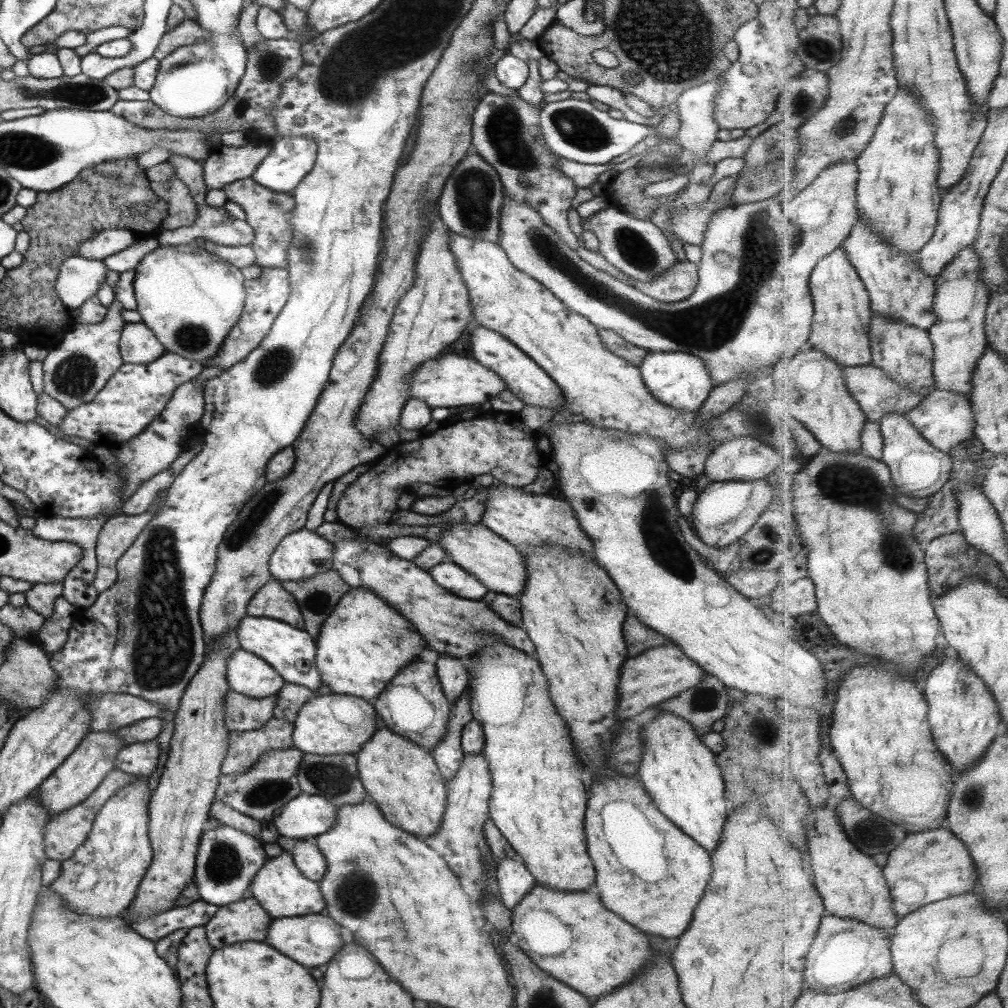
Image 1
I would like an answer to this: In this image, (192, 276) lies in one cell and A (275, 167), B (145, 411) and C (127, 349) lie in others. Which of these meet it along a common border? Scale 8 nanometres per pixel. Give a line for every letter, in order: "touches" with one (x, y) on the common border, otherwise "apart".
A: apart
B: touches (183, 357)
C: touches (153, 335)

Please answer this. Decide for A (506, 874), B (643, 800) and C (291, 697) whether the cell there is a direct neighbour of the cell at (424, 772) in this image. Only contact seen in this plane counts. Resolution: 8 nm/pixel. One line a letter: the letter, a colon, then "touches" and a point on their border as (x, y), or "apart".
A: apart
B: apart
C: apart

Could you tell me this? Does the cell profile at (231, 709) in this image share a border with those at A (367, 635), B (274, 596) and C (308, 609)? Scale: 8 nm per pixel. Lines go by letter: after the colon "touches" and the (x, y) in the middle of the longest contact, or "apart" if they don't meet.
A: apart
B: apart
C: apart

